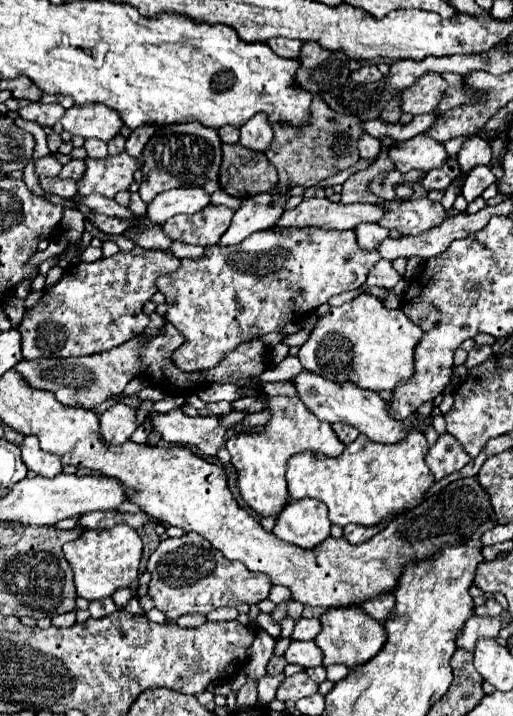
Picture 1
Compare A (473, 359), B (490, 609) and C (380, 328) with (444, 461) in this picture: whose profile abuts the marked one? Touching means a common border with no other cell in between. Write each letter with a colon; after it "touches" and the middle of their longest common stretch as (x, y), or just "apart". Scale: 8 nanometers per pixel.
A: apart
B: apart
C: apart

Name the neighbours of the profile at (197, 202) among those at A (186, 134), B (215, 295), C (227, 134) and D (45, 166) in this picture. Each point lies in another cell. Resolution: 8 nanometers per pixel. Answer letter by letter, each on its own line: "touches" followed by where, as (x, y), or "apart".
A: touches (174, 188)
B: apart
C: apart
D: apart

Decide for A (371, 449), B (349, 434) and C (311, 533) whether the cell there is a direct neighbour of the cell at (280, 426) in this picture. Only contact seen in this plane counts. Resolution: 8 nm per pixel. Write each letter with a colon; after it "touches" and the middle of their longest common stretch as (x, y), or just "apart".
A: touches (302, 452)
B: touches (337, 435)
C: touches (283, 509)

